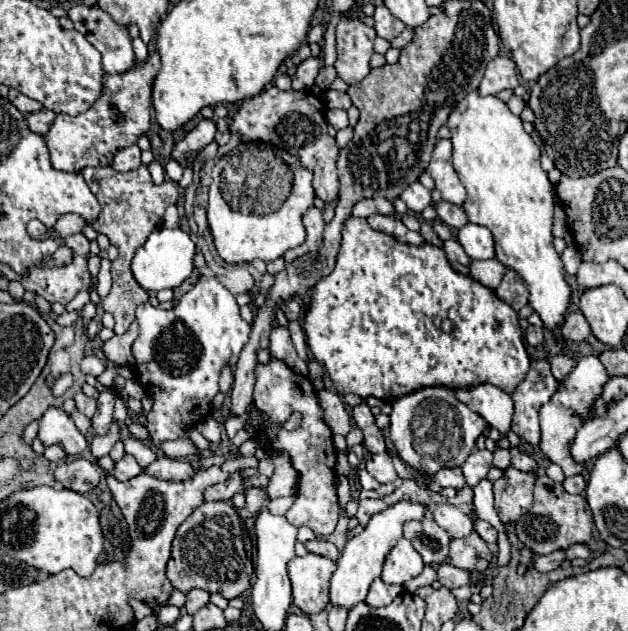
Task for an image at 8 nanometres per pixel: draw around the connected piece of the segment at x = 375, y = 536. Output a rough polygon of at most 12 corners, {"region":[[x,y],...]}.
{"region":[[400,500],[348,540],[330,604],[364,602],[402,526],[426,506]]}

